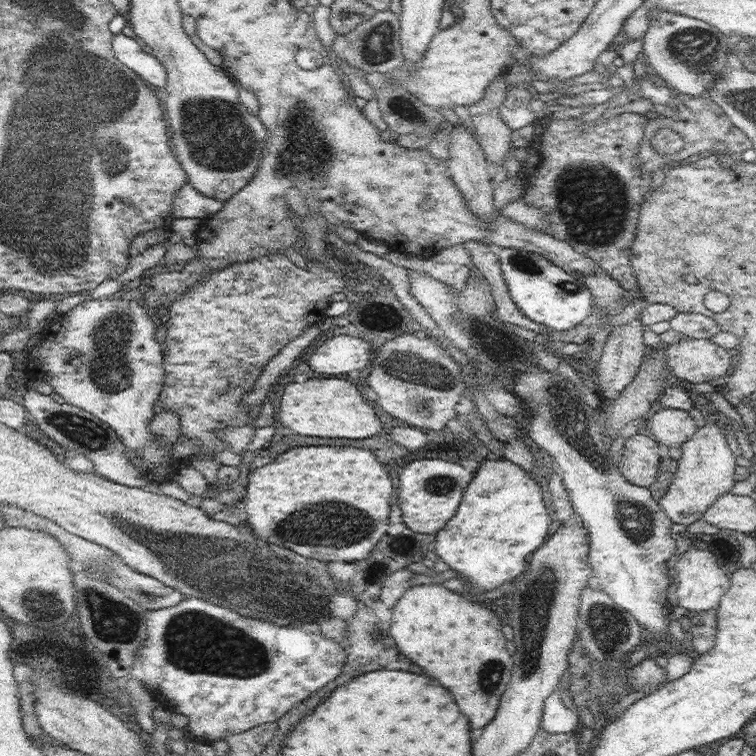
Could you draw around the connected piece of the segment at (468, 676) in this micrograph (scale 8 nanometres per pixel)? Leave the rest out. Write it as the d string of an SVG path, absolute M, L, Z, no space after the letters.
M442 583L426 586L410 586L394 604L388 634L392 634L404 656L452 692L460 712L468 716L470 734L476 740L498 710L498 702L512 676L514 660L504 648L502 626L488 608L464 600L446 590Z

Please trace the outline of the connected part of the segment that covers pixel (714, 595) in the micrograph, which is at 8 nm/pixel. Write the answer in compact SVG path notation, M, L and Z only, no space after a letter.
M692 546L686 553L676 557L671 567L678 582L677 605L686 608L689 614L717 609L722 595L726 594L731 585L730 578L720 569L714 554L700 550L698 546Z

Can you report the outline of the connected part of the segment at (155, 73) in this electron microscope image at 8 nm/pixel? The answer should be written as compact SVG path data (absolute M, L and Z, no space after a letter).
M122 33L116 34L111 42L116 59L136 72L150 84L161 96L166 86L166 68L153 54L145 52L135 38L128 38Z

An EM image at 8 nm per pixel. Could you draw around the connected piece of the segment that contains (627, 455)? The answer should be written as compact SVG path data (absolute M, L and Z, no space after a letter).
M636 433L625 442L617 468L629 484L650 487L657 480L663 447L654 437Z

